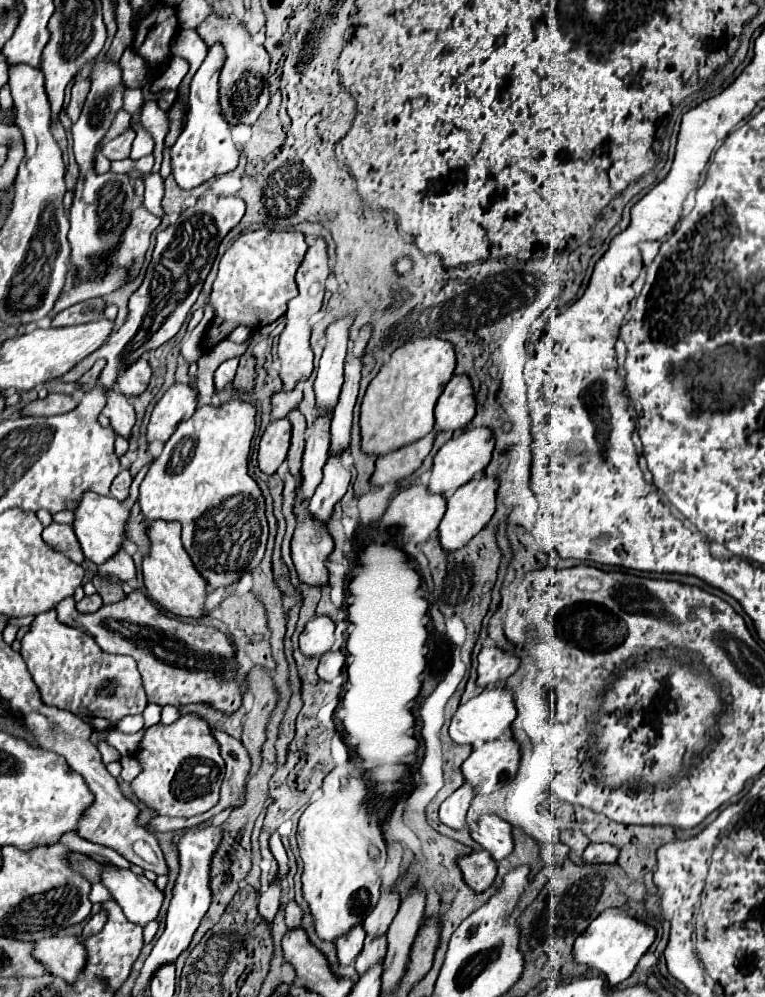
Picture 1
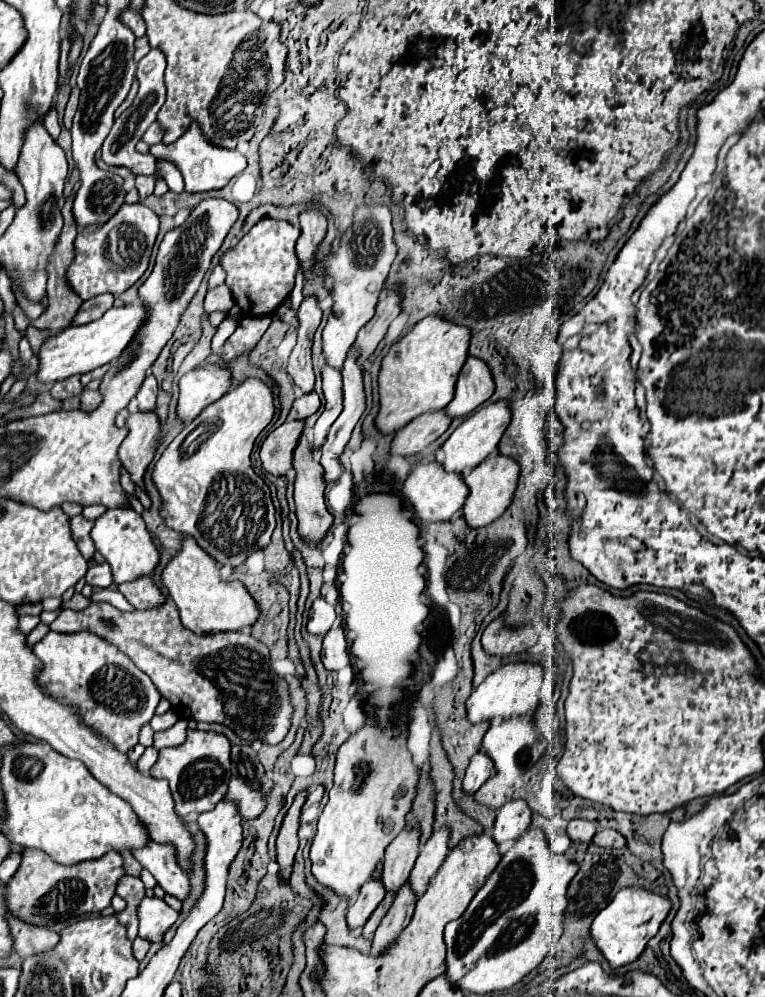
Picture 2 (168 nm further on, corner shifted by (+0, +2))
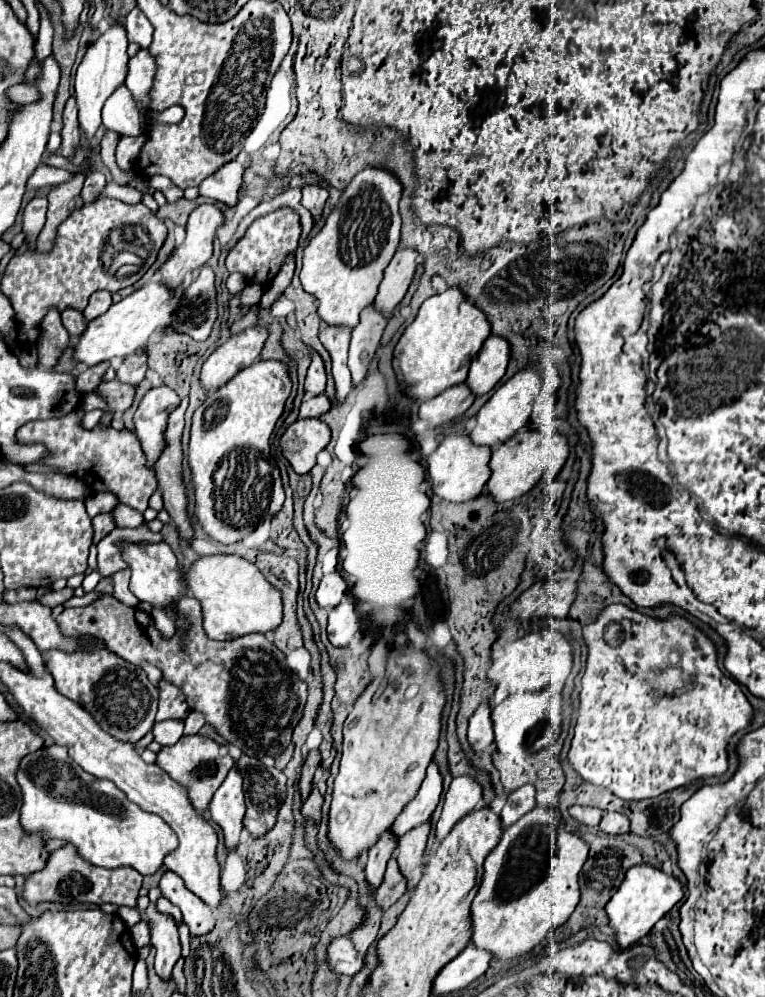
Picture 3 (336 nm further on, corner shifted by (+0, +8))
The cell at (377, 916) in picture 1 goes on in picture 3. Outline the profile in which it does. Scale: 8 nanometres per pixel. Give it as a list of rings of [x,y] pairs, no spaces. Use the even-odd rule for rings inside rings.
[[[431,762],[427,776],[421,782],[417,794],[413,796],[413,800],[405,806],[405,810],[399,814],[397,822],[393,824],[393,828],[391,828],[393,834],[401,836],[401,834],[409,832],[411,828],[415,828],[417,824],[423,824],[425,820],[429,820],[439,802],[441,790],[443,790],[443,776],[439,772],[439,766],[435,762]]]

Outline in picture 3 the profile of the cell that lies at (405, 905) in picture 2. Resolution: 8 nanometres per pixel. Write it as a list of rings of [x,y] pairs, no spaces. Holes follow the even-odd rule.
[[[423,822],[421,826],[415,826],[413,830],[409,830],[407,834],[403,834],[399,838],[399,846],[395,850],[395,856],[397,856],[397,862],[401,866],[401,872],[405,874],[405,878],[409,882],[415,880],[419,868],[425,864],[423,850],[425,850],[429,830],[431,830],[431,824]]]

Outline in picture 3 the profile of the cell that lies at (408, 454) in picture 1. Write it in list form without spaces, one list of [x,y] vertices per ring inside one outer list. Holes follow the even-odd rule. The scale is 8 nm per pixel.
[[[457,384],[449,390],[443,390],[437,398],[423,402],[419,408],[419,416],[427,420],[431,426],[441,426],[457,416],[461,416],[475,400],[475,394],[469,392],[469,386]]]

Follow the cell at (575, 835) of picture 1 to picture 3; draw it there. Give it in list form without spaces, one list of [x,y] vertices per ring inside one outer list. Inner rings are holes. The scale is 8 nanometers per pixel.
[[[571,806],[569,814],[575,820],[579,820],[581,824],[587,824],[587,826],[597,826],[601,822],[601,818],[603,818],[603,810],[589,808],[589,806]]]

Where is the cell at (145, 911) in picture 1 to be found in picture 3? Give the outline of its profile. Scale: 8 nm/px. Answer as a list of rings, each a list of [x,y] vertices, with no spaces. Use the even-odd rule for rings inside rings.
[[[149,904],[147,916],[151,918],[151,924],[149,924],[149,928],[151,928],[151,944],[157,950],[155,972],[157,972],[159,978],[167,980],[167,978],[171,978],[171,970],[173,970],[175,962],[181,956],[181,944],[179,944],[177,926],[175,926],[171,916],[157,912],[155,904]]]

